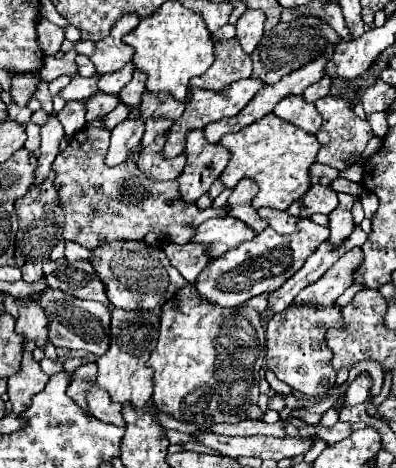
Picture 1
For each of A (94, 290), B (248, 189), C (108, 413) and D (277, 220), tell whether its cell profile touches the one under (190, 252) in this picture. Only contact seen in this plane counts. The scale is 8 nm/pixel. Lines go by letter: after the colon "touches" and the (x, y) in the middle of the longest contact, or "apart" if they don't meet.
A: apart
B: apart
C: apart
D: apart

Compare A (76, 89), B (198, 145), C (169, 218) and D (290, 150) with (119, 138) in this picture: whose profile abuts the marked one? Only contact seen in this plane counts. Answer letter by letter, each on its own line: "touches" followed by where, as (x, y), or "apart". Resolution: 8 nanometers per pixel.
A: apart
B: apart
C: touches (108, 149)
D: apart

